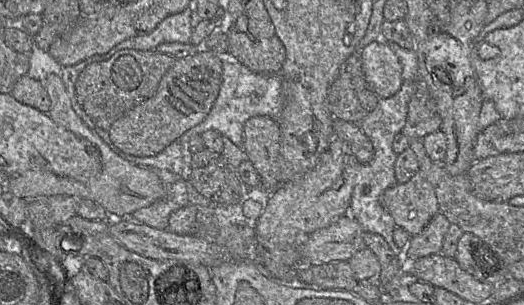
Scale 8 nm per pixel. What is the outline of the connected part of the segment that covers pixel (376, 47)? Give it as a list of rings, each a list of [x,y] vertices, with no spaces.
[[[378,39],[361,50],[362,69],[365,79],[379,98],[393,96],[400,89],[402,66],[388,44]]]

